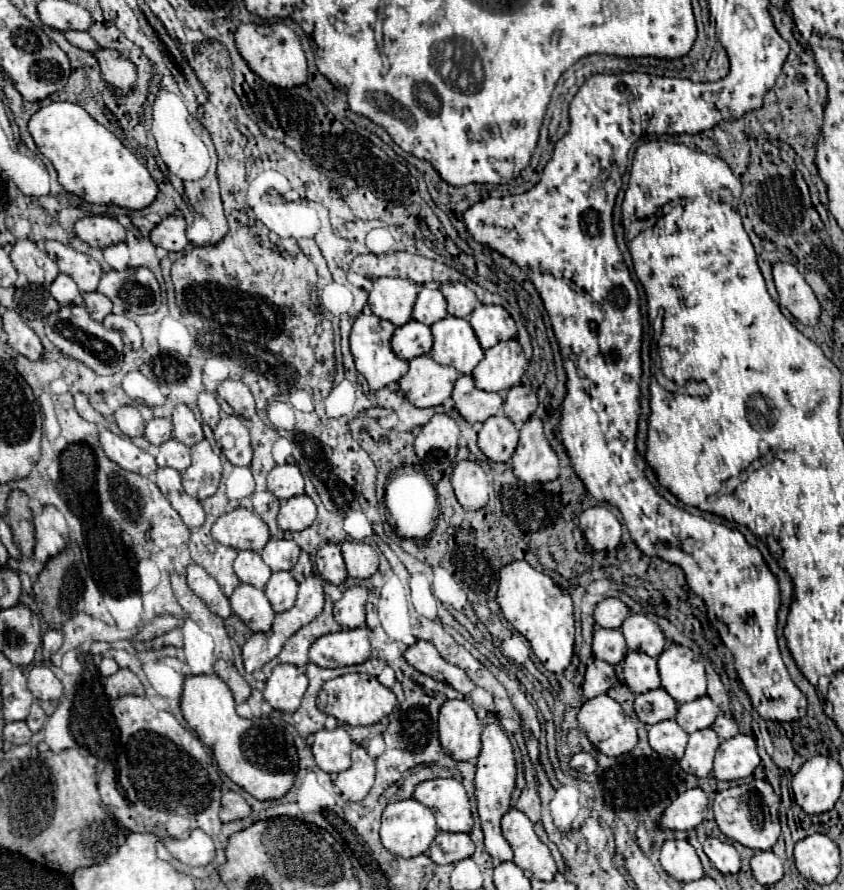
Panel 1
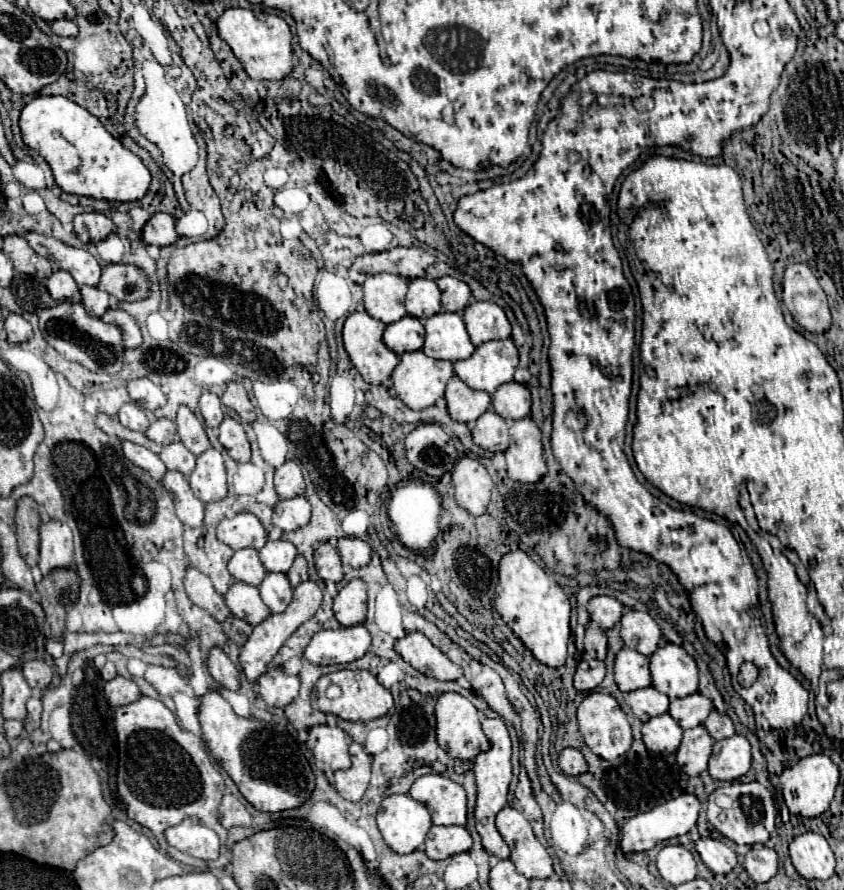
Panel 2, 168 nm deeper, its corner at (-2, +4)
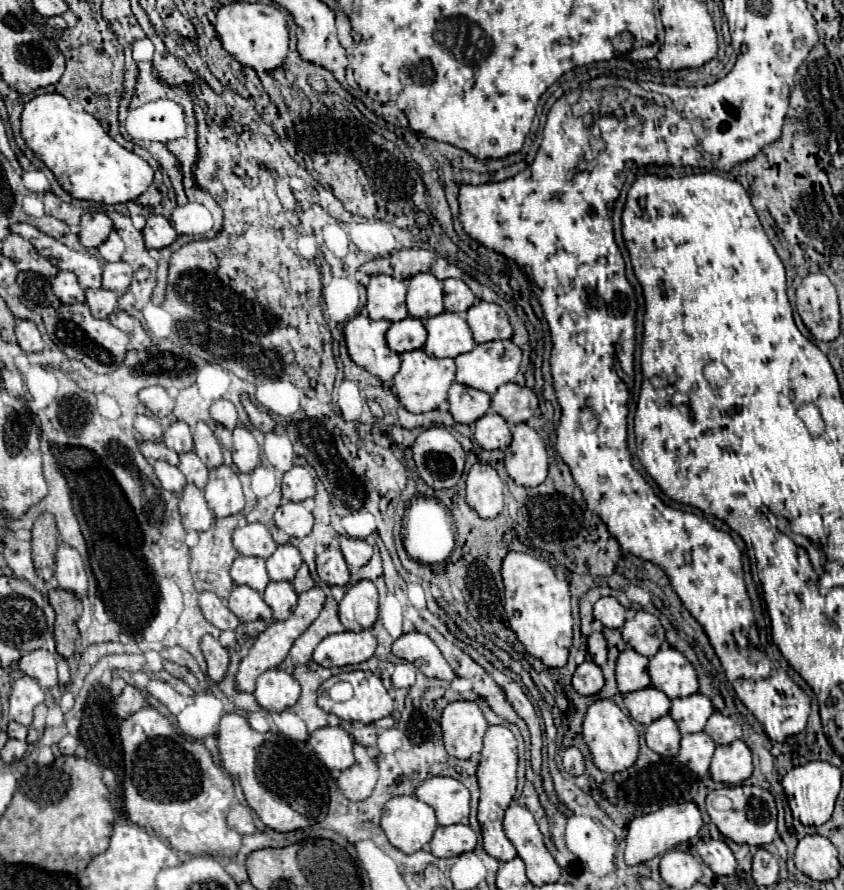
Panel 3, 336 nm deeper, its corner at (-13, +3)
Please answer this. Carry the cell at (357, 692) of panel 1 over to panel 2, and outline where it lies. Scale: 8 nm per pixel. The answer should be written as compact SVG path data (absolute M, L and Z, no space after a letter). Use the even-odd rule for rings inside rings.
M345 669L345 671L323 675L317 681L315 691L313 691L313 707L319 709L319 711L323 711L323 713L333 713L333 715L337 715L341 719L347 719L347 721L369 721L369 719L383 717L393 707L393 695L369 671L359 671L359 669L351 671L351 669ZM327 685L339 685L341 691L343 691L343 695L339 699L327 699L325 697Z

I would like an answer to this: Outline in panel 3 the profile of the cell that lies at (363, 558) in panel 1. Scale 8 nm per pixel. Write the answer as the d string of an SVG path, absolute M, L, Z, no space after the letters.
M338 536L338 542L340 542L340 550L344 554L346 564L350 564L352 568L364 566L370 560L370 556L372 556L372 546L366 540Z

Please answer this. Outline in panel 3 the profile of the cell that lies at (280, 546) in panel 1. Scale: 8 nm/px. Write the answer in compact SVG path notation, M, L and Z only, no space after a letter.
M284 544L278 546L276 552L266 560L266 570L272 582L280 582L280 580L292 582L300 564L302 564L302 556L298 548L292 544Z

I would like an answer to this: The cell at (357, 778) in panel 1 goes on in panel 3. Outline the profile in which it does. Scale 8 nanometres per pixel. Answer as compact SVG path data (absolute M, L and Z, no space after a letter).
M354 744L354 758L356 758L354 766L342 770L336 782L340 792L348 800L358 802L358 800L366 800L372 794L378 780L378 766L376 760L370 758L366 748L360 744Z

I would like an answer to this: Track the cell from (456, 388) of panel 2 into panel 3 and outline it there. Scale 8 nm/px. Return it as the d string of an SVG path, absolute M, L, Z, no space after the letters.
M454 382L448 390L448 404L456 422L474 424L490 410L490 394Z

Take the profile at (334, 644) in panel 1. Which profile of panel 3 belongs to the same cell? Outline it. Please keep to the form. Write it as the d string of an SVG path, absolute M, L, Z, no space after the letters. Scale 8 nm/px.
M372 630L340 632L326 636L314 652L314 662L324 668L338 668L368 660L376 650L376 638Z

